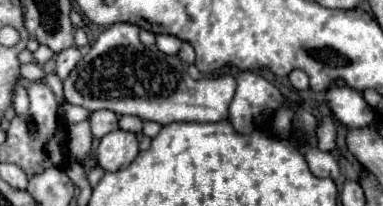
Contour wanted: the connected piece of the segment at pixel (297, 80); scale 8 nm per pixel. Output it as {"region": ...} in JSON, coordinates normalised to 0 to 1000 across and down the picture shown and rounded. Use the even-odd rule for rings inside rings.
{"region":[[[768,335],[768,345],[752,364],[752,383],[757,383],[762,422],[773,422],[773,432],[783,432],[783,442],[804,422],[804,364],[799,364],[794,345],[783,345],[783,335]]]}

